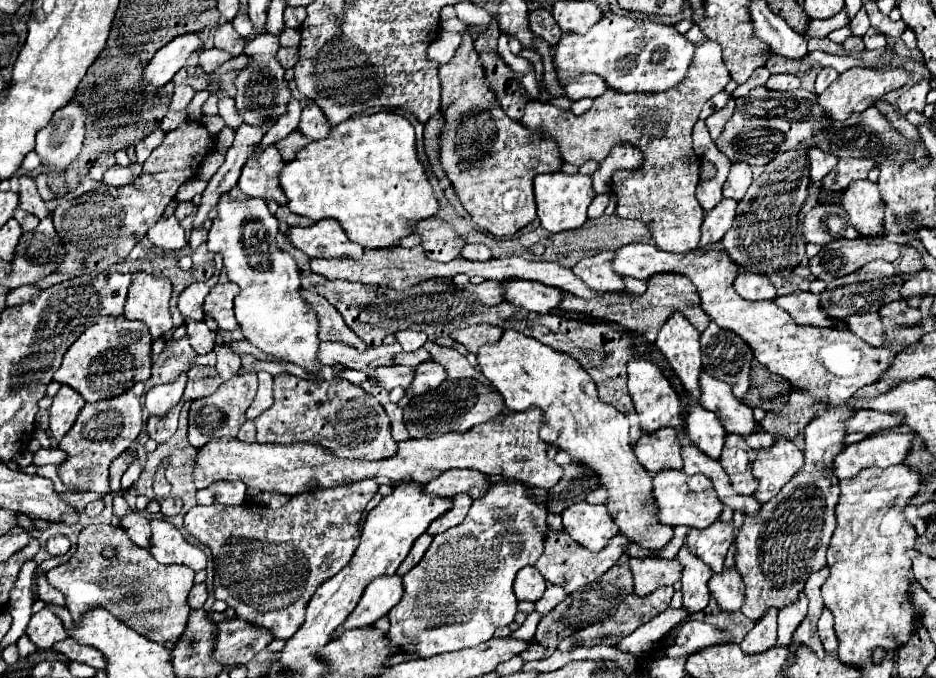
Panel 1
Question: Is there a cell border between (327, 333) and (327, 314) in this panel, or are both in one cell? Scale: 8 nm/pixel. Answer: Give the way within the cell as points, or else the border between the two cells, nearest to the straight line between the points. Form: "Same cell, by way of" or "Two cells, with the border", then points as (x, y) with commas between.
Same cell, by way of (326, 324)

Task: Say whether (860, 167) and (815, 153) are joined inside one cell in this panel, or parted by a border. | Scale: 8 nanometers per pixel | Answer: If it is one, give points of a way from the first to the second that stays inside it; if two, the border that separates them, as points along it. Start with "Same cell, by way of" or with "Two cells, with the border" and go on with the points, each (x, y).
Two cells, with the border (820, 185), (822, 179), (826, 175), (828, 175), (829, 172), (832, 172), (834, 167), (836, 167), (837, 162), (839, 162), (839, 158)

